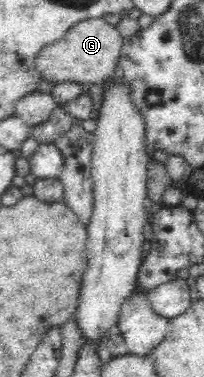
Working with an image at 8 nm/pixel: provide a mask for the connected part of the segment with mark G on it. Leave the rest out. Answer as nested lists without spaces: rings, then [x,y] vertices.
[[[101,18],[85,19],[70,26],[63,39],[59,39],[58,42],[45,46],[36,55],[36,70],[42,79],[52,84],[73,82],[87,86],[104,83],[112,77],[116,70],[119,57],[121,57],[123,44],[124,38],[120,35],[116,25],[109,25]]]

